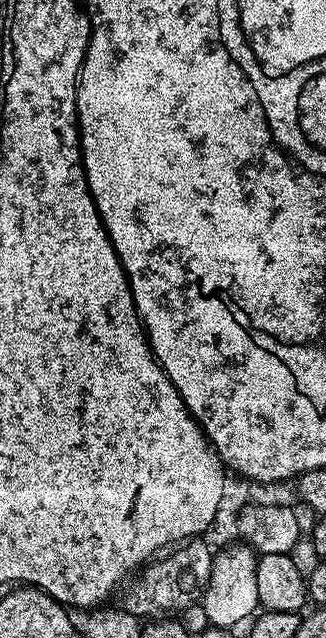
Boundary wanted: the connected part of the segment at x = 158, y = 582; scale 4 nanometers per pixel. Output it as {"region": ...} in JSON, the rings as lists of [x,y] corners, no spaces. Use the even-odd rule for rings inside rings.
{"region":[[[191,539],[179,544],[173,551],[151,560],[129,582],[130,590],[122,597],[121,608],[139,619],[150,619],[155,615],[165,614],[162,613],[165,609],[186,609],[190,604],[197,602],[204,593],[213,573],[214,559],[215,554],[205,540]]]}

